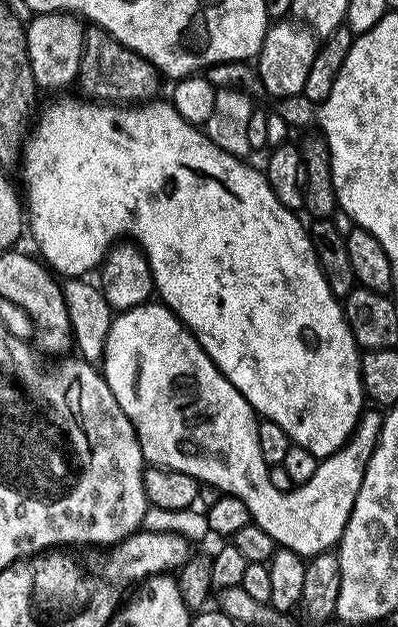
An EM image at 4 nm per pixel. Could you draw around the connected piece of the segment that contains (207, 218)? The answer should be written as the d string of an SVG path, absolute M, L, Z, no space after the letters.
M59 98L44 108L39 123L36 126L34 123L33 129L26 135L21 146L23 190L27 193L25 222L29 227L29 234L31 230L31 238L35 241L36 248L40 250L38 253L56 275L64 279L82 279L90 275L91 269L94 271L102 263L108 250L120 240L126 239L123 238L126 234L136 238L131 240L137 243L138 249L147 257L158 301L168 306L183 321L184 326L198 337L204 352L215 361L216 368L231 381L237 392L241 392L241 396L245 396L245 400L260 419L268 418L273 420L273 424L281 424L281 428L285 428L294 445L308 449L319 460L325 459L341 449L355 431L359 415L365 410L365 395L359 375L361 347L355 343L353 332L347 327L347 318L343 314L340 299L333 296L321 272L321 264L313 252L308 227L305 222L303 226L296 211L285 208L285 204L277 200L262 169L254 170L249 164L250 161L217 148L217 144L209 140L206 132L185 120L170 101L151 101L155 100L144 101L138 108L120 108L118 105L98 106L95 102L82 102L79 98Z

